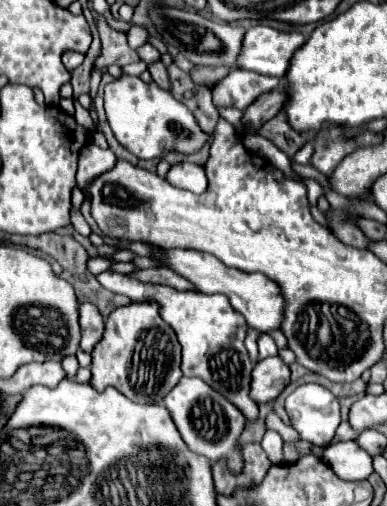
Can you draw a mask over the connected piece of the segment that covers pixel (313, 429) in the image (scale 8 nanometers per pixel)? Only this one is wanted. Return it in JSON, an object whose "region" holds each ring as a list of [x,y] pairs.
{"region":[[[302,384],[286,398],[292,428],[302,440],[324,446],[340,424],[338,398],[320,384]]]}

